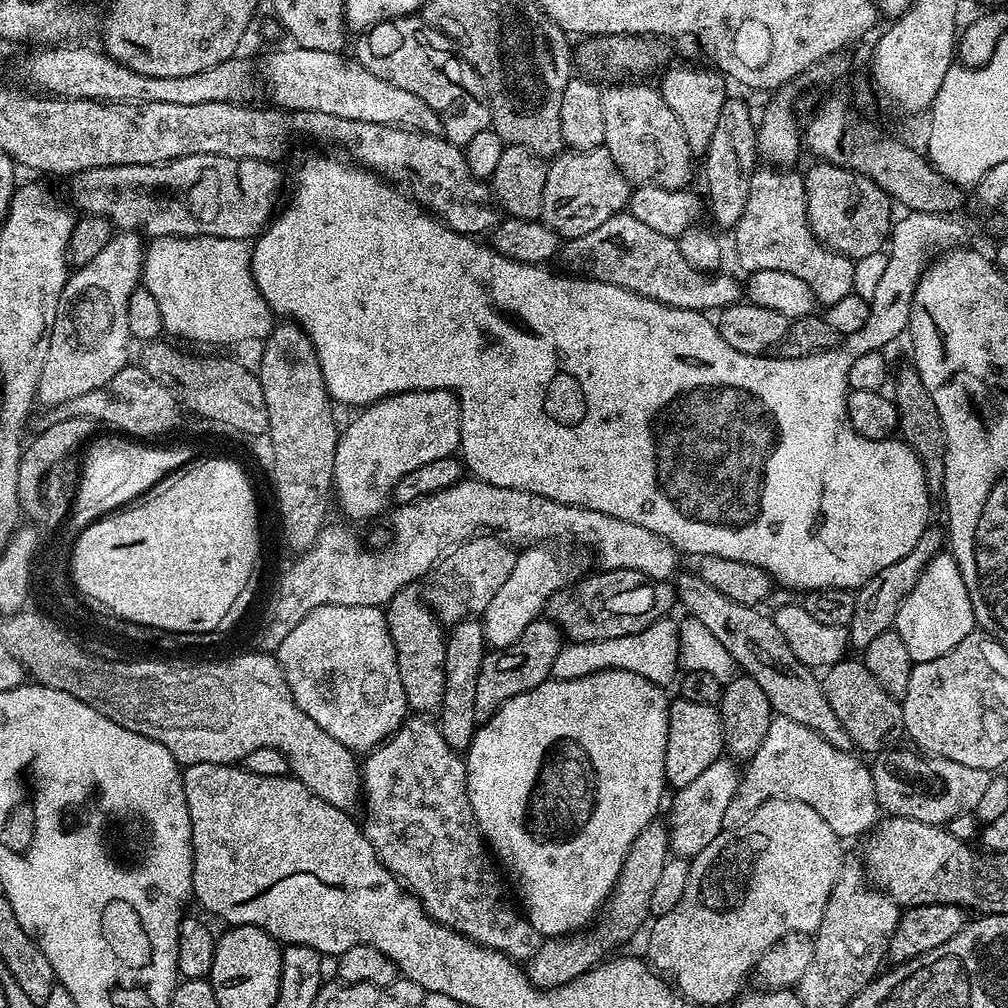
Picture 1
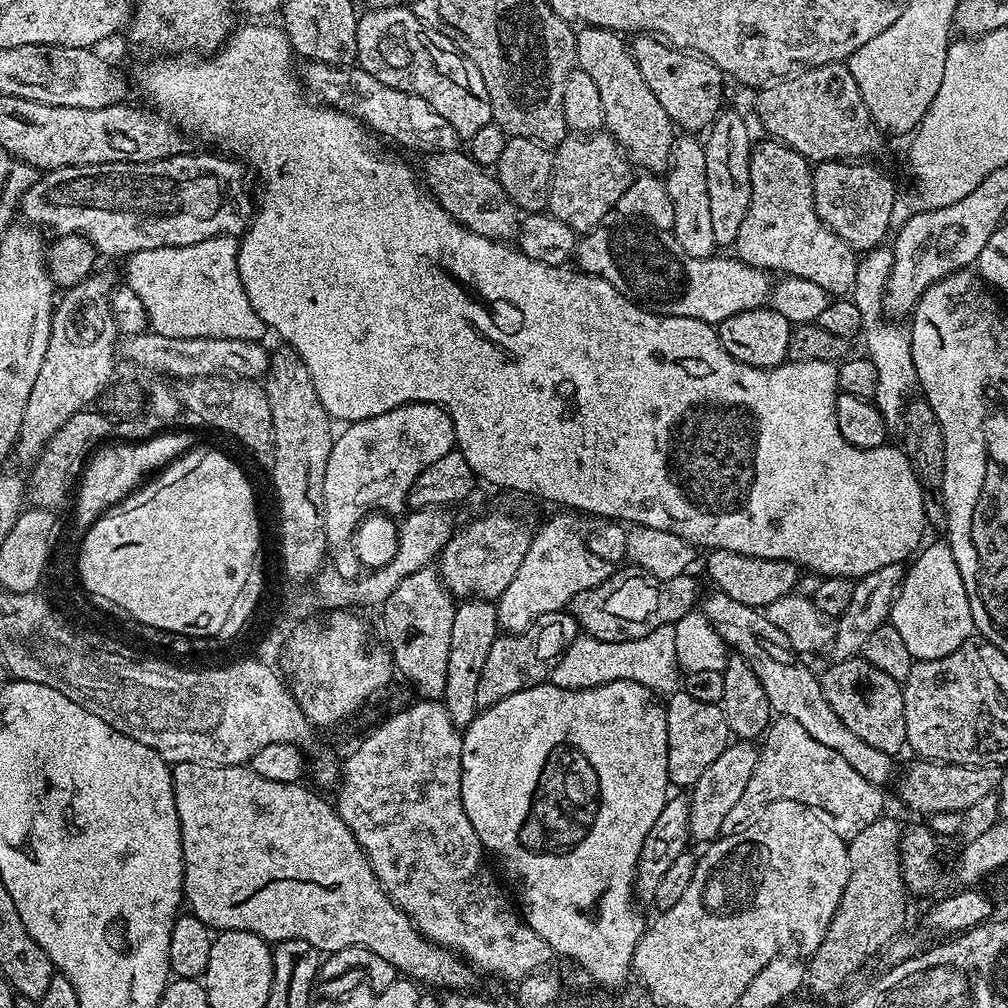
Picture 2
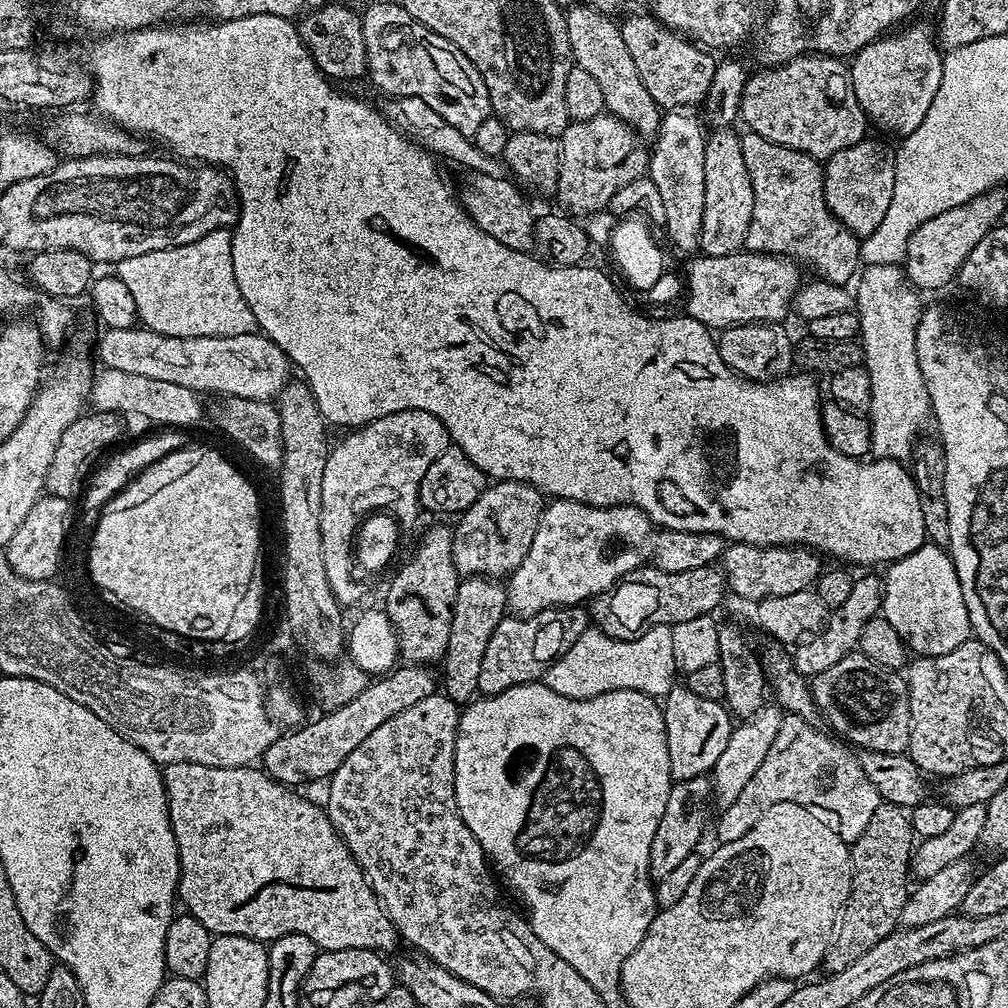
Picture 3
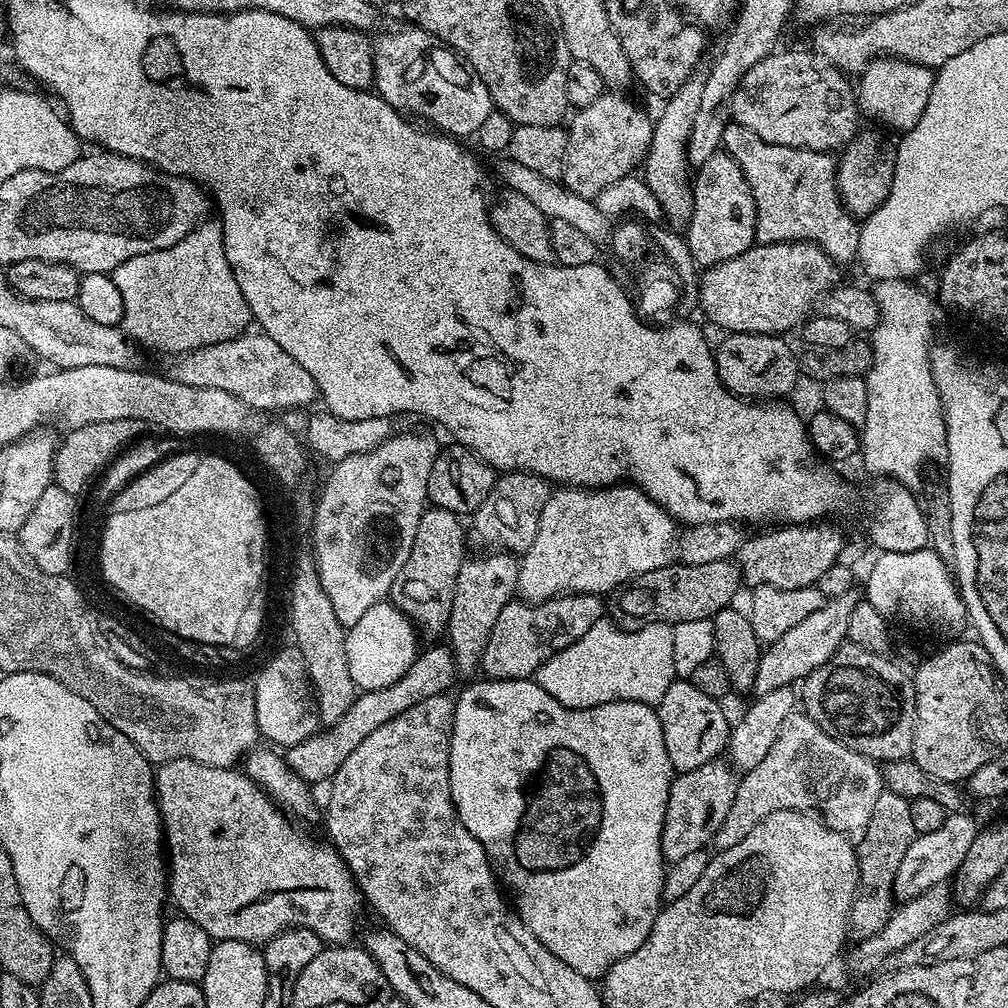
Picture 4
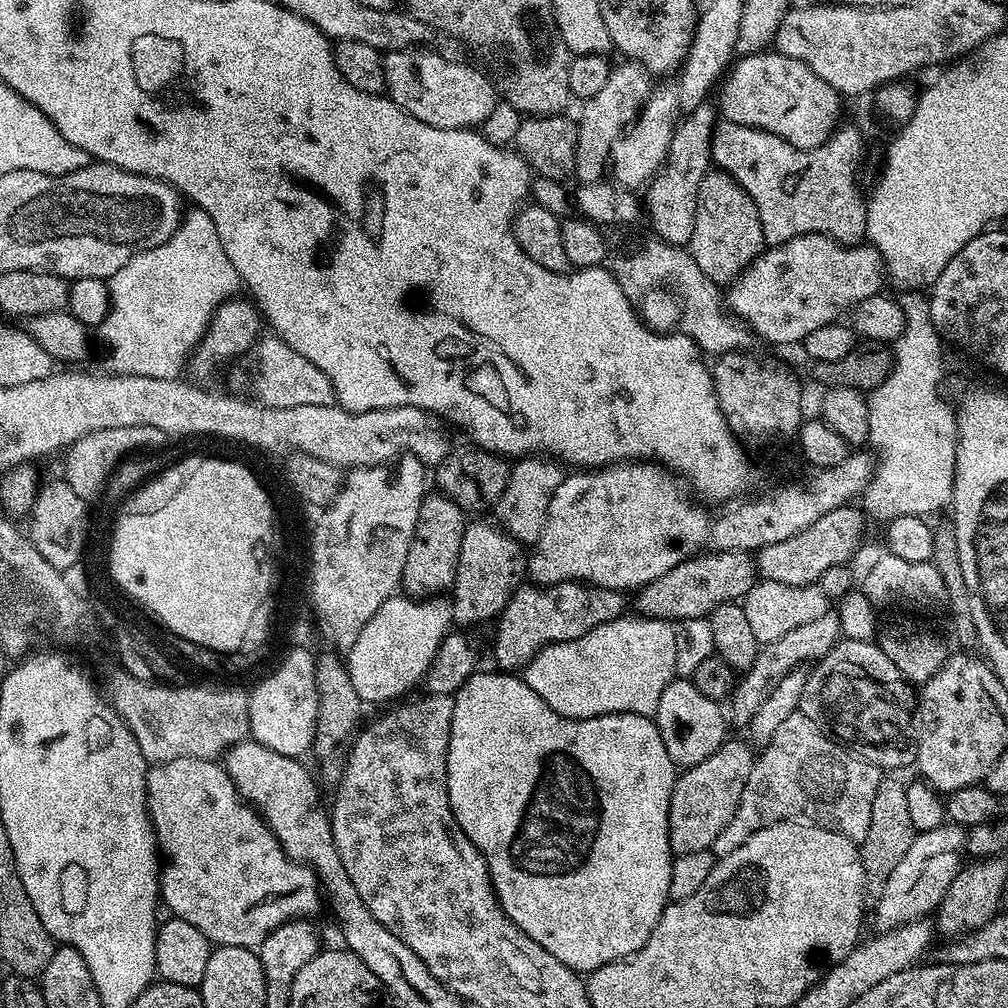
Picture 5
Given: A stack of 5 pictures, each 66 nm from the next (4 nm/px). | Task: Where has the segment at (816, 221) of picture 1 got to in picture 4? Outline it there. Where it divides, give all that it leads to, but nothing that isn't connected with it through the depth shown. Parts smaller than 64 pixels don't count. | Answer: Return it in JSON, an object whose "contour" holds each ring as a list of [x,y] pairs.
{"contour":[[[857,131],[856,137],[845,144],[836,165],[836,185],[840,201],[851,216],[863,218],[874,214],[890,194],[894,182],[896,144],[888,141],[880,132]]]}

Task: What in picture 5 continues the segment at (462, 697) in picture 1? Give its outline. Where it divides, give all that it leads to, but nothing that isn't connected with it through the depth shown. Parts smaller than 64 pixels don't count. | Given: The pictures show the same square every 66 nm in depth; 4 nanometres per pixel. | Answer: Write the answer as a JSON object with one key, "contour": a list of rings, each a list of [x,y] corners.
{"contour":[[[476,518],[473,522],[465,523],[462,534],[462,550],[458,550],[458,570],[454,574],[454,582],[450,589],[450,603],[452,607],[452,619],[457,625],[484,624],[495,621],[500,611],[510,602],[517,588],[525,583],[528,570],[528,556],[525,545],[515,540],[511,534],[504,531],[499,523],[487,524],[484,518]]]}

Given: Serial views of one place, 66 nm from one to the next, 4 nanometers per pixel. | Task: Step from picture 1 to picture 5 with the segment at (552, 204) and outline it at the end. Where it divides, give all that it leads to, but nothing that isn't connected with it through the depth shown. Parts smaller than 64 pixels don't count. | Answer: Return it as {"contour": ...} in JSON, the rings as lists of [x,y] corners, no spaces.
{"contour":[[[625,59],[624,64],[612,68],[610,78],[606,78],[606,86],[594,94],[594,98],[583,101],[584,108],[578,115],[576,133],[576,170],[575,179],[580,182],[599,181],[609,167],[609,156],[615,140],[625,135],[630,125],[644,108],[654,89],[653,77],[636,60]]]}

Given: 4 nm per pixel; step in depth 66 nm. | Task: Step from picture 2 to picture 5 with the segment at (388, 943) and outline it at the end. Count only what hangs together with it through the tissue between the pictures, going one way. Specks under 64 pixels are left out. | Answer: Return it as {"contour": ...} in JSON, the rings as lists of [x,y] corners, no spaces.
{"contour":[[[174,758],[170,762],[152,764],[148,769],[148,817],[152,819],[152,829],[156,831],[156,846],[162,857],[160,869],[160,900],[169,908],[171,915],[178,920],[188,920],[190,926],[202,930],[204,937],[213,945],[238,946],[239,948],[259,949],[260,944],[275,928],[291,920],[315,917],[315,912],[322,908],[322,889],[320,880],[312,868],[297,864],[284,853],[276,836],[268,829],[264,817],[248,801],[238,794],[234,782],[228,776],[223,763],[202,758]]]}

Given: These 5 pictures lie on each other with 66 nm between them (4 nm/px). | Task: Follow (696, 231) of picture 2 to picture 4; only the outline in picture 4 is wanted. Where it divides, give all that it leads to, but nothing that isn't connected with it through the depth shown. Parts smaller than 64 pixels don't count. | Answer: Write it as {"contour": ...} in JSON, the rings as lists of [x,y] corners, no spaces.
{"contour":[[[692,75],[678,91],[663,101],[664,109],[660,117],[655,117],[652,126],[652,141],[648,144],[648,155],[642,165],[643,180],[653,191],[654,197],[661,204],[663,219],[673,229],[687,229],[692,217],[692,182],[693,173],[690,171],[686,149],[690,130],[694,126],[694,117],[698,115],[699,102],[702,98],[703,79]]]}

